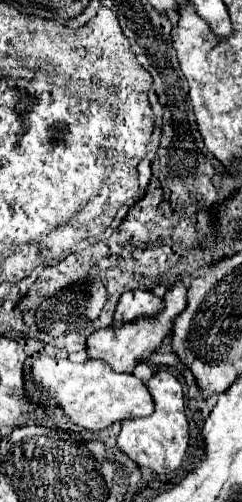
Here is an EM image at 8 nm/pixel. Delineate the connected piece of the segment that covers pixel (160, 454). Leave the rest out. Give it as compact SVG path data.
M158 370L152 380L146 382L152 398L154 398L154 414L148 418L128 418L122 420L122 432L118 434L118 448L128 454L138 466L152 468L158 474L174 472L182 466L190 448L190 430L188 418L184 412L184 392L182 384L166 370Z

